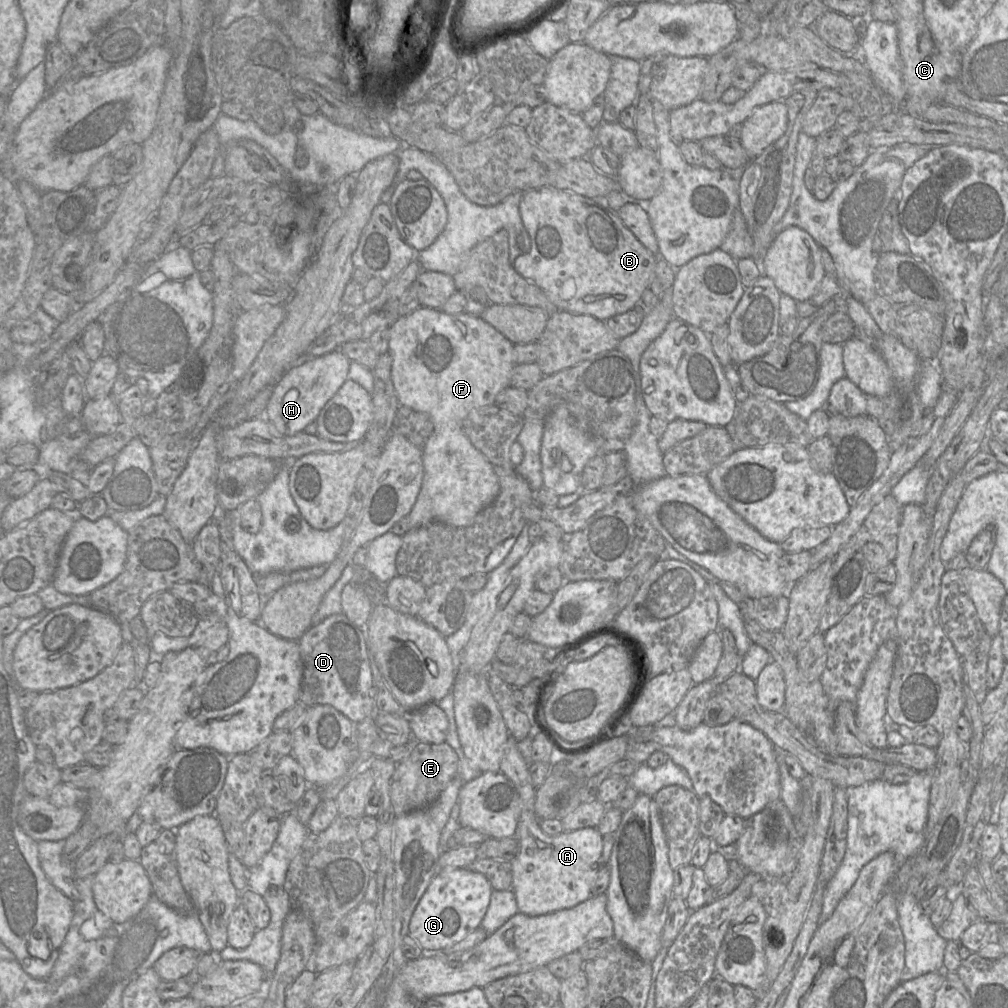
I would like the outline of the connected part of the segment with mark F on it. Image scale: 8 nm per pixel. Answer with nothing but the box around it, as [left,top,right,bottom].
[389,307,516,529]

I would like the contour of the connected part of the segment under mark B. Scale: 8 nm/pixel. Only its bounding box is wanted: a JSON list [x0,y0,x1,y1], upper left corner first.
[513,186,659,321]

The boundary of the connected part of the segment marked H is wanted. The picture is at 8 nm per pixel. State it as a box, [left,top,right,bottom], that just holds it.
[266,350,350,436]

